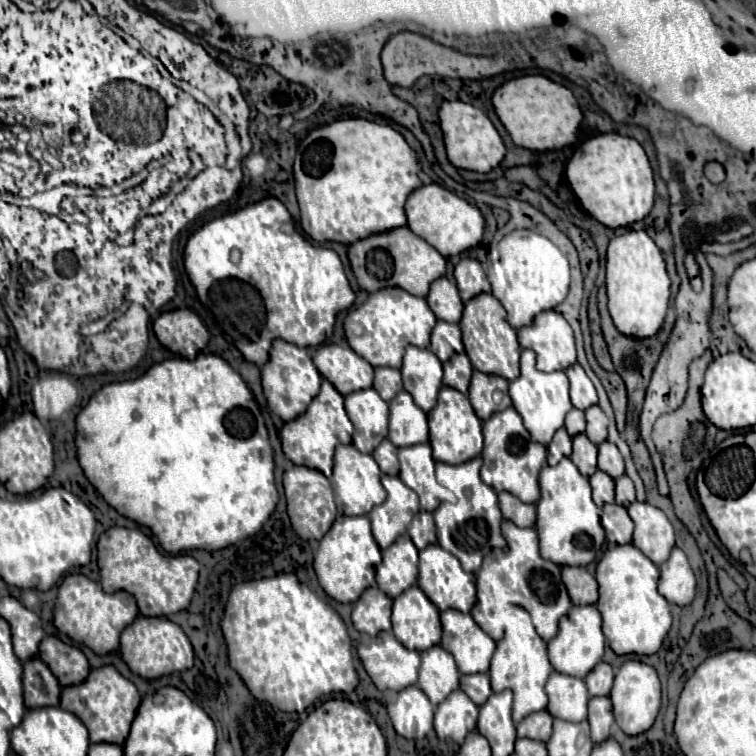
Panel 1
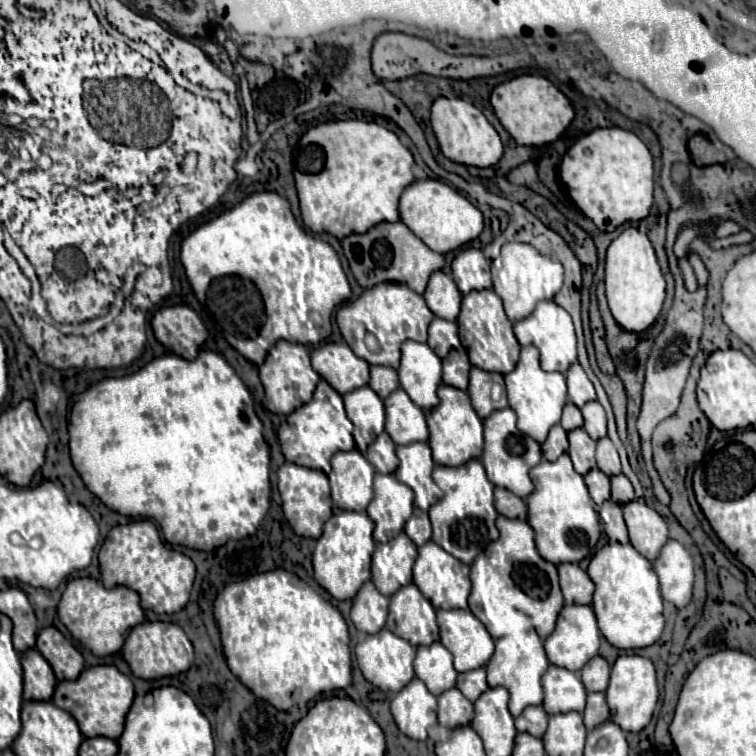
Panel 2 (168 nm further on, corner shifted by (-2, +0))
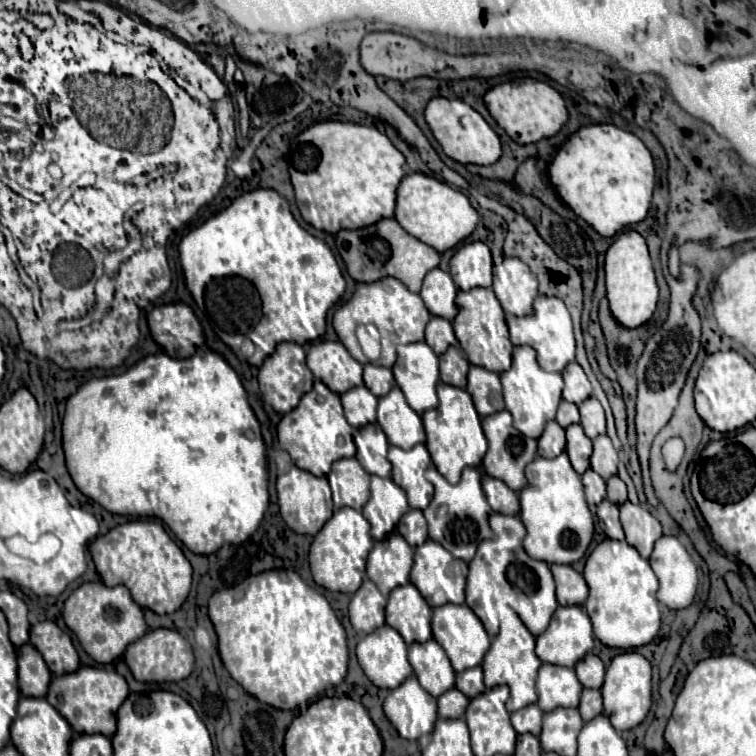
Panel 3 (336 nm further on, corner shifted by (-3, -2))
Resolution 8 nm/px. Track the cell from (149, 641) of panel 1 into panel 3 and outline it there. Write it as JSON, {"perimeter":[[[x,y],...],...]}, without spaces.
{"perimeter":[[[153,629],[147,631],[147,635],[137,639],[135,643],[131,643],[131,647],[127,647],[125,663],[129,665],[137,681],[161,683],[161,681],[181,681],[189,677],[193,671],[195,657],[193,657],[193,647],[175,629]]]}

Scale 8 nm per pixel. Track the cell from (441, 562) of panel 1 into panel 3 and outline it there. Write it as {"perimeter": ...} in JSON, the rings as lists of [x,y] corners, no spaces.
{"perimeter":[[[427,539],[423,545],[415,549],[413,567],[409,581],[419,589],[423,599],[431,603],[431,607],[439,607],[445,603],[465,603],[465,579],[467,579],[467,563],[455,559],[443,545]]]}

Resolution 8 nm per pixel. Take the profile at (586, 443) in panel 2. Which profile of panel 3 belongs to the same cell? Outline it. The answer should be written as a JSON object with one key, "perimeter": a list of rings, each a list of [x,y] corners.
{"perimeter":[[[569,425],[565,429],[567,433],[567,455],[571,459],[571,465],[577,473],[585,473],[589,469],[589,457],[591,457],[591,439],[585,435],[581,425]]]}

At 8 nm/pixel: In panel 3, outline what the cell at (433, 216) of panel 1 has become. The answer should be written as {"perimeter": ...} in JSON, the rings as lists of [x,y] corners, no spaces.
{"perimeter":[[[407,173],[397,189],[395,219],[407,233],[411,233],[419,241],[427,243],[435,251],[443,253],[447,249],[453,249],[467,235],[473,233],[473,229],[477,227],[479,215],[461,191],[457,191],[457,189],[449,187],[447,183],[443,183],[435,177],[429,177],[429,175]]]}

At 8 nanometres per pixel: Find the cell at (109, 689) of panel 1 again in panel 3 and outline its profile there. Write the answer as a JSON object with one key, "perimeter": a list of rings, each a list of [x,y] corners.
{"perimeter":[[[81,665],[73,673],[51,679],[47,701],[67,719],[75,733],[101,733],[113,737],[117,725],[115,711],[119,709],[123,699],[127,699],[127,695],[129,695],[127,681],[117,671]]]}

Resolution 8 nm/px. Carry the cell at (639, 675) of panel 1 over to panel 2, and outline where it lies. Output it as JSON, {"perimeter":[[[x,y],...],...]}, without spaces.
{"perimeter":[[[622,655],[616,659],[610,675],[610,685],[606,689],[606,701],[610,707],[610,719],[622,731],[632,731],[632,733],[642,731],[652,719],[658,697],[660,697],[660,691],[658,691],[656,671],[650,659],[640,655]]]}

